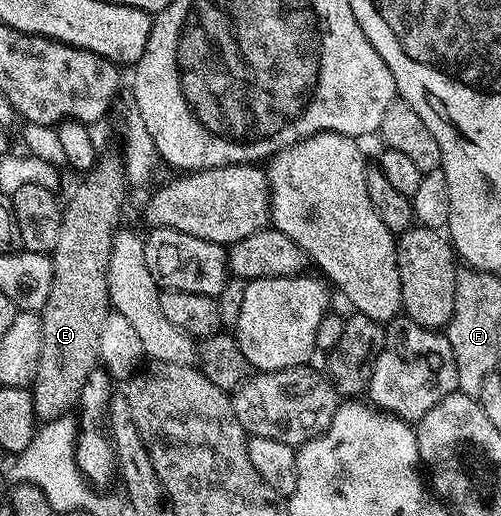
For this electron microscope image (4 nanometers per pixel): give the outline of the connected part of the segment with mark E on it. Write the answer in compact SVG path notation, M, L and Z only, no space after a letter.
M102 157L93 169L82 177L85 179L74 188L69 203L64 203L61 212L59 240L55 243L51 255L51 292L47 296L47 304L39 312L43 320L43 345L39 347L39 368L35 372L35 380L31 387L35 416L41 424L68 415L80 403L83 384L87 384L87 376L91 376L91 372L101 361L100 341L104 325L111 313L107 264L113 247L113 235L122 225L121 209L125 206L125 186L127 187L122 159L104 158Z

